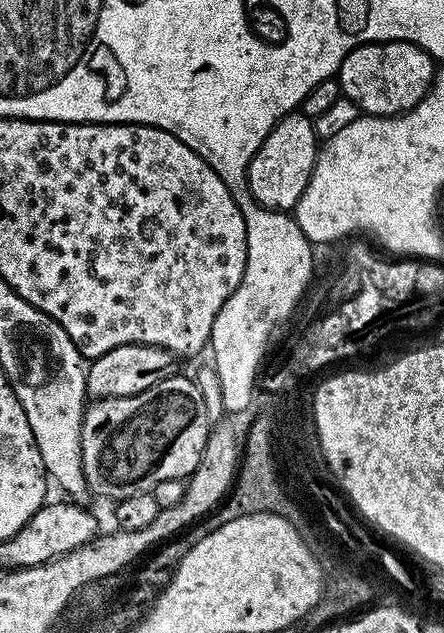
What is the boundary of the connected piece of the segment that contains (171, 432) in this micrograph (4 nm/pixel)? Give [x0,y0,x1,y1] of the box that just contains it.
[80,374,210,502]

